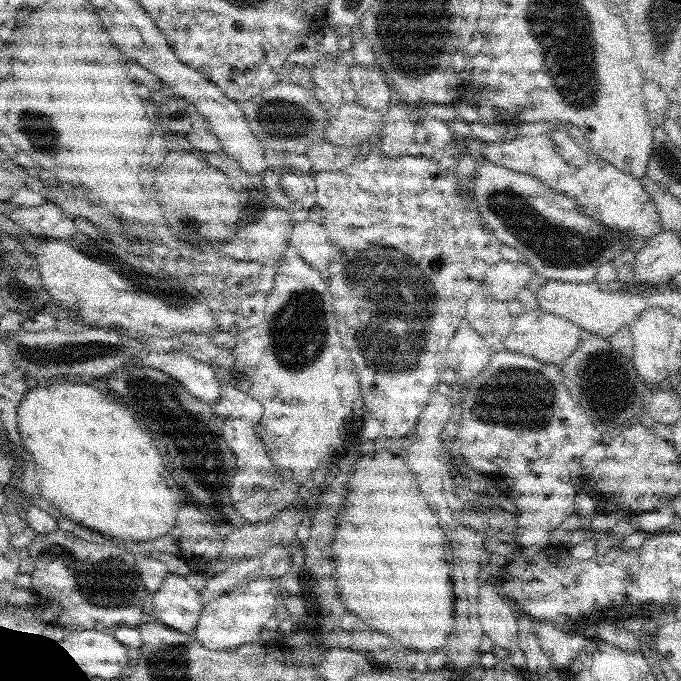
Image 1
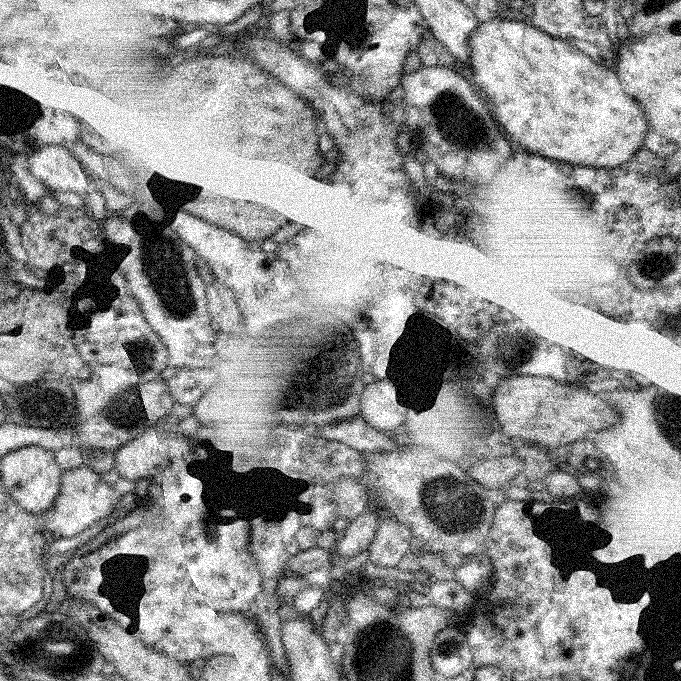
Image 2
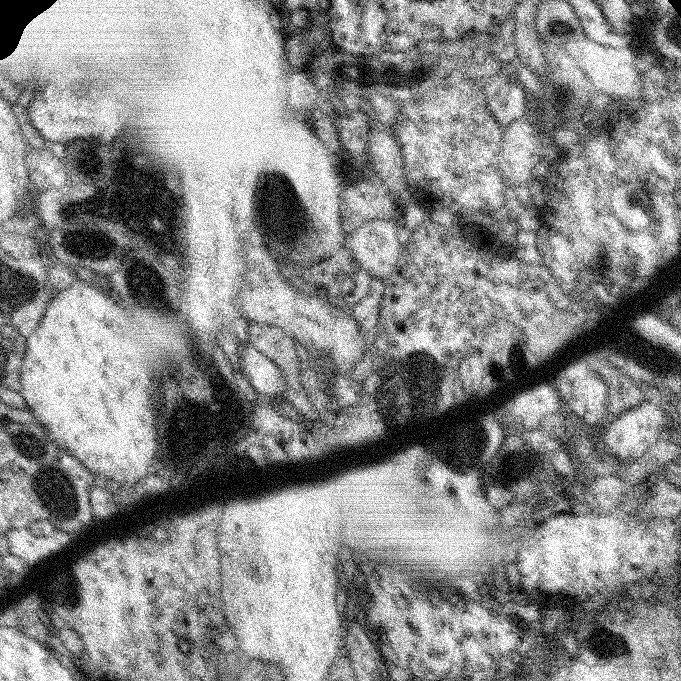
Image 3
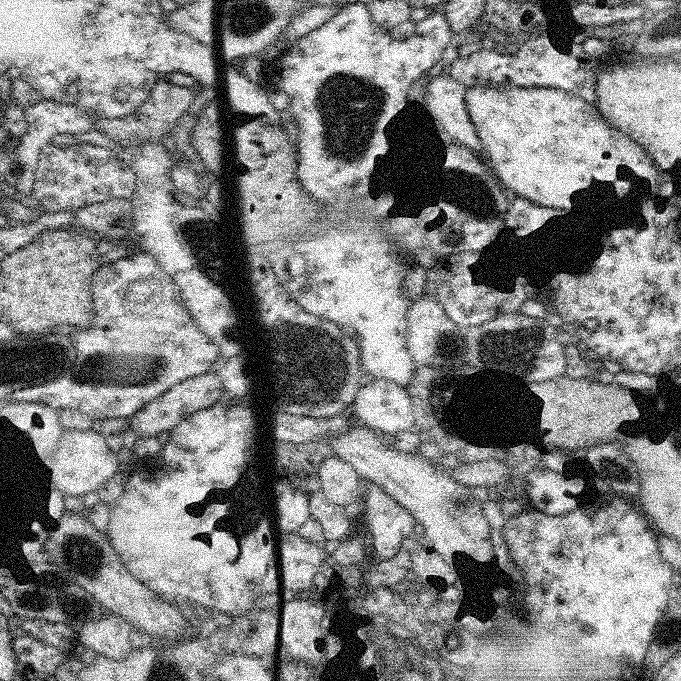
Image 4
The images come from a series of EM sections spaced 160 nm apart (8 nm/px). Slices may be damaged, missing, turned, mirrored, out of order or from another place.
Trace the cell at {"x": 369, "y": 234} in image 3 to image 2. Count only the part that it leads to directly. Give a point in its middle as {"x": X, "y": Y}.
{"x": 382, "y": 405}

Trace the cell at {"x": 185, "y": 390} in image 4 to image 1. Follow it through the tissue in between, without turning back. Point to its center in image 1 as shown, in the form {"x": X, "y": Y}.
{"x": 548, "y": 338}

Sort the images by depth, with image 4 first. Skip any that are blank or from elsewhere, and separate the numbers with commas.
4, 2, 1, 3

